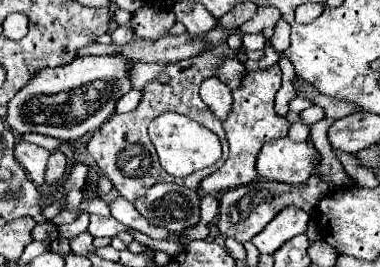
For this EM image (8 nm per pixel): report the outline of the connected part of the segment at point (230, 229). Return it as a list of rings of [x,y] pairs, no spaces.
[[[313,174],[303,184],[265,184],[263,178],[257,178],[247,186],[225,192],[225,196],[221,198],[221,206],[219,206],[217,228],[223,238],[235,238],[237,242],[243,244],[251,240],[255,234],[259,234],[269,224],[269,220],[273,220],[287,206],[297,206],[305,210],[307,214],[311,214],[317,208],[317,202],[327,192],[329,192],[329,186],[327,184],[323,186],[323,180],[317,174]]]

